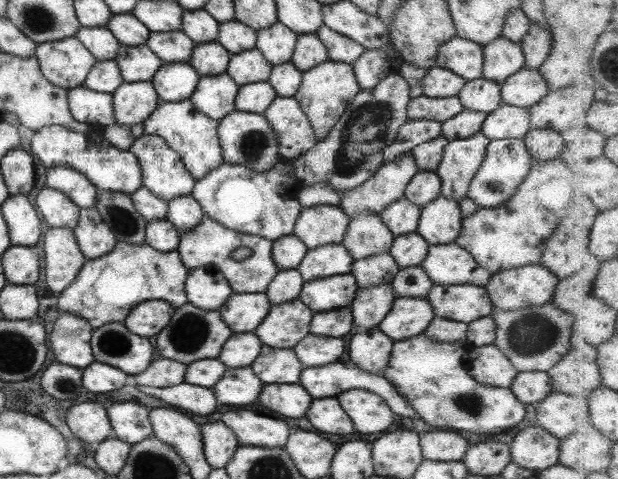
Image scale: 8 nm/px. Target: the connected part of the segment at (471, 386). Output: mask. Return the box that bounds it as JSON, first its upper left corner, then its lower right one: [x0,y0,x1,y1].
[382,332,524,434]

